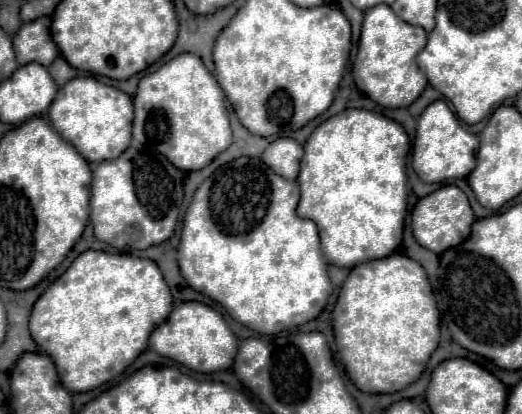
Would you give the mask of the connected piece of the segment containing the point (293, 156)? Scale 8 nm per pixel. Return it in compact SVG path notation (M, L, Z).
M280 137L266 147L266 151L262 153L262 161L280 177L294 181L298 177L302 155L304 149L298 141L290 137Z

